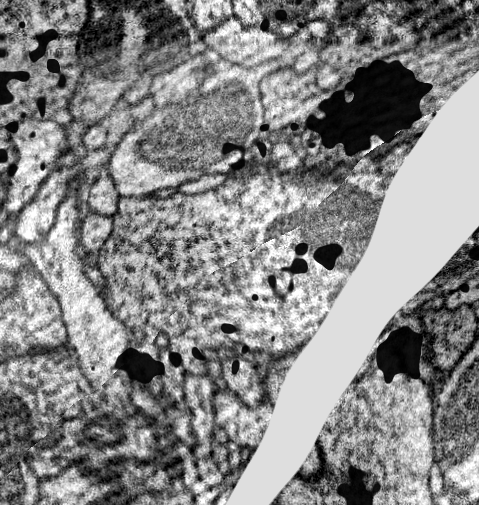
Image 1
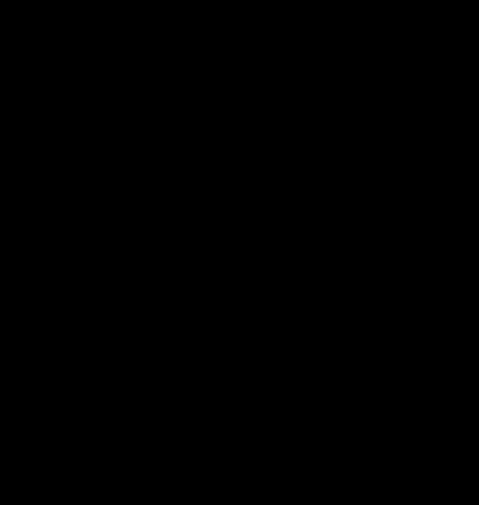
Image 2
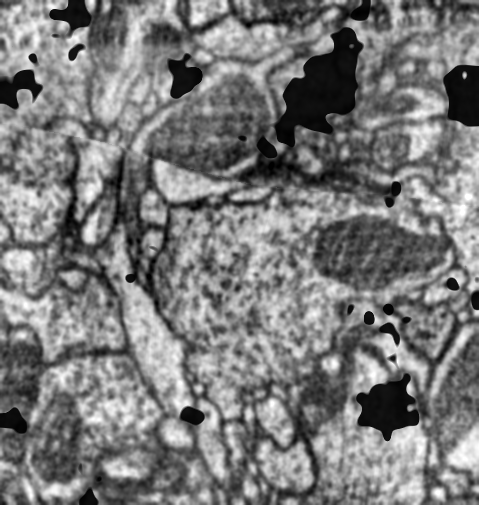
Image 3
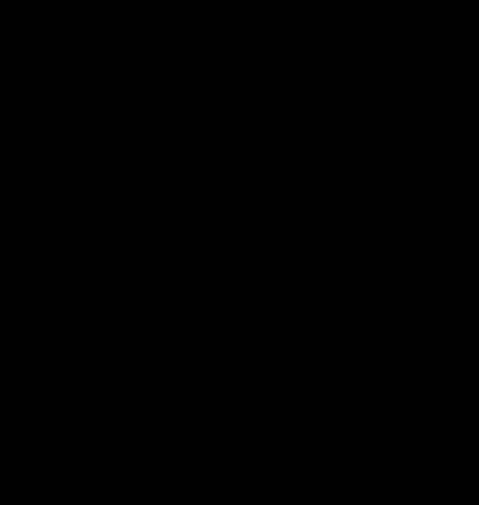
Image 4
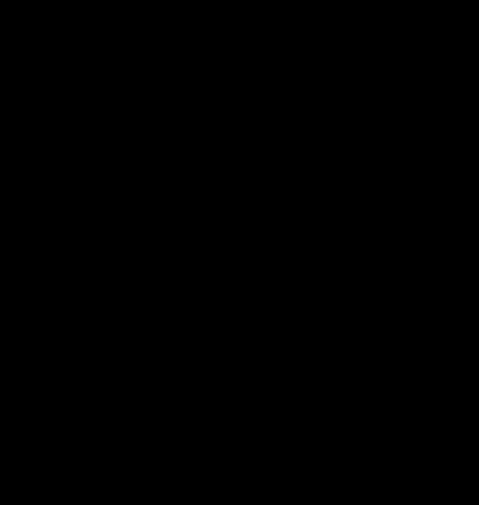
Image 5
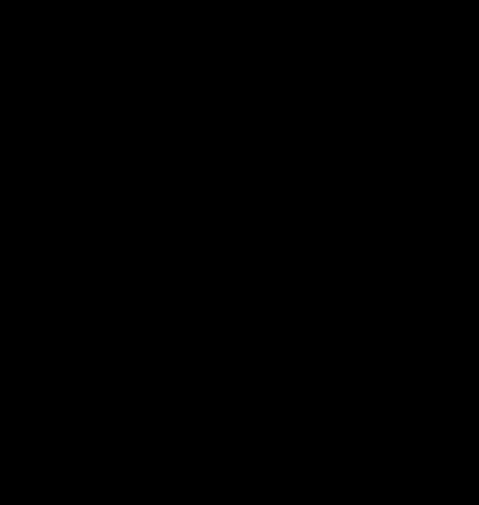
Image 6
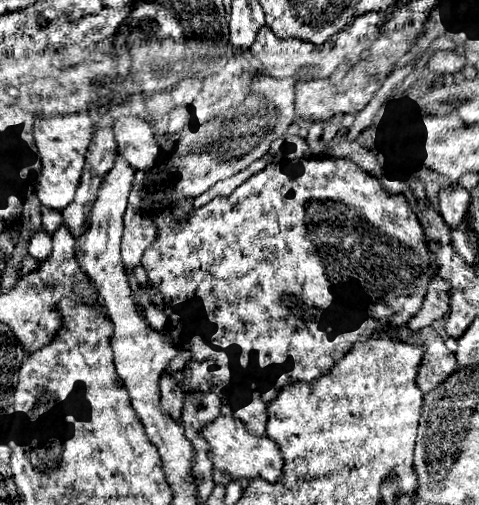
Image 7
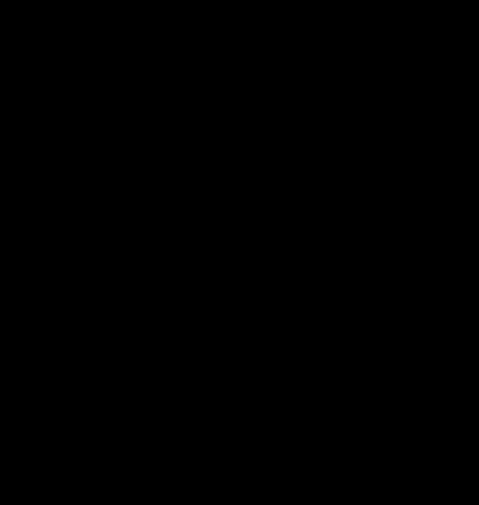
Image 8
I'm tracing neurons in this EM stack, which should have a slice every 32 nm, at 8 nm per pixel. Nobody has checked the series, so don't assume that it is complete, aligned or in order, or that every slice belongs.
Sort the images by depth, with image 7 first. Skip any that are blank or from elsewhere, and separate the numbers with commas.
7, 1, 3

